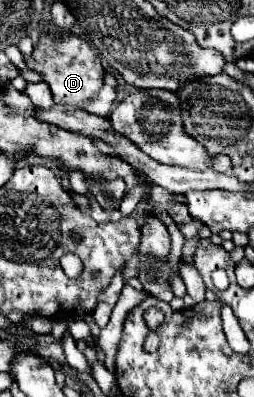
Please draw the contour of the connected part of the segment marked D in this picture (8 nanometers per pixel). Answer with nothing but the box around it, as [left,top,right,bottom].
[26,34,104,106]

